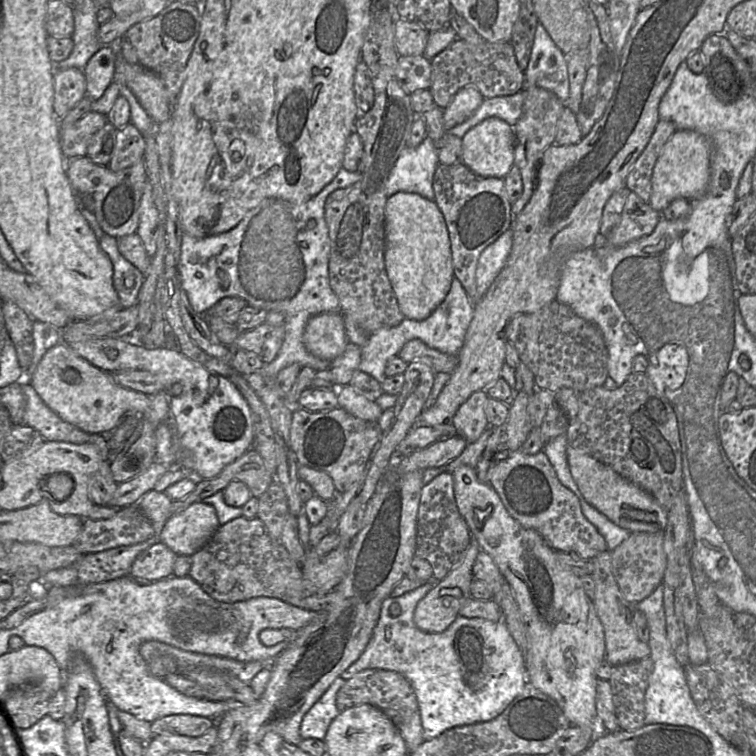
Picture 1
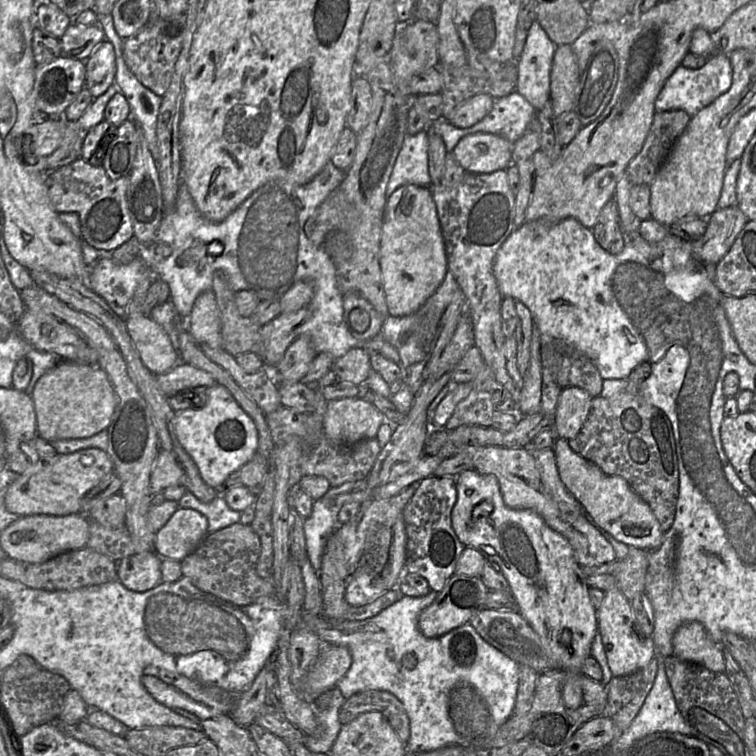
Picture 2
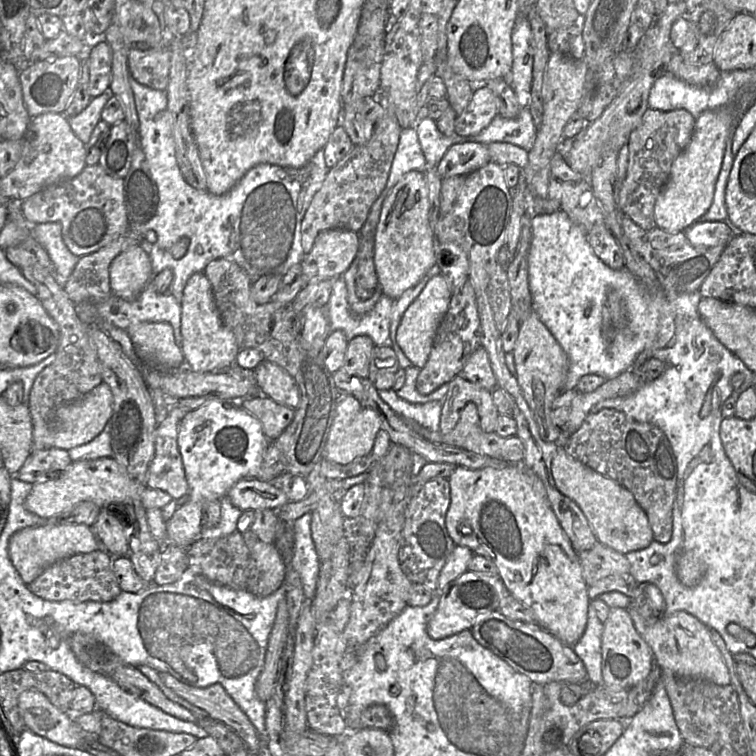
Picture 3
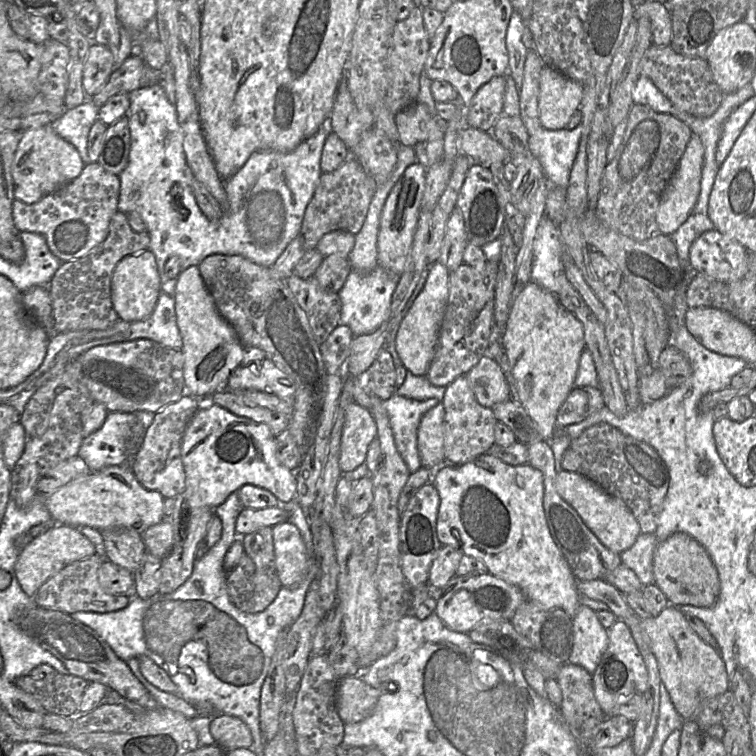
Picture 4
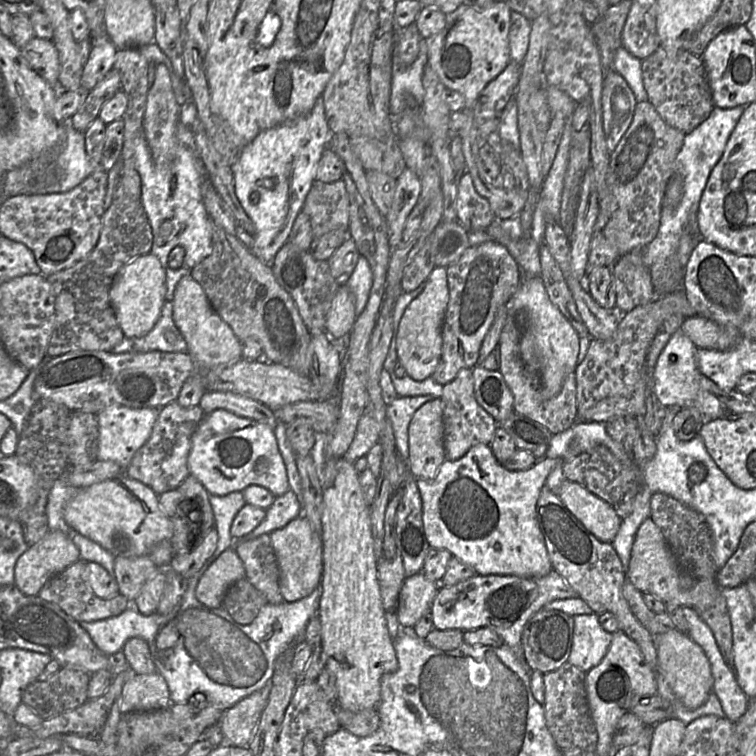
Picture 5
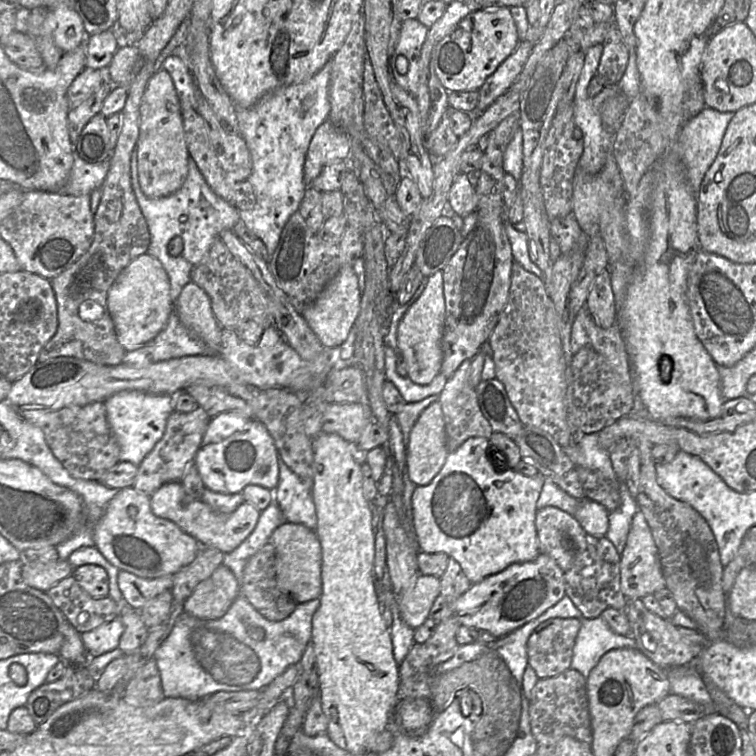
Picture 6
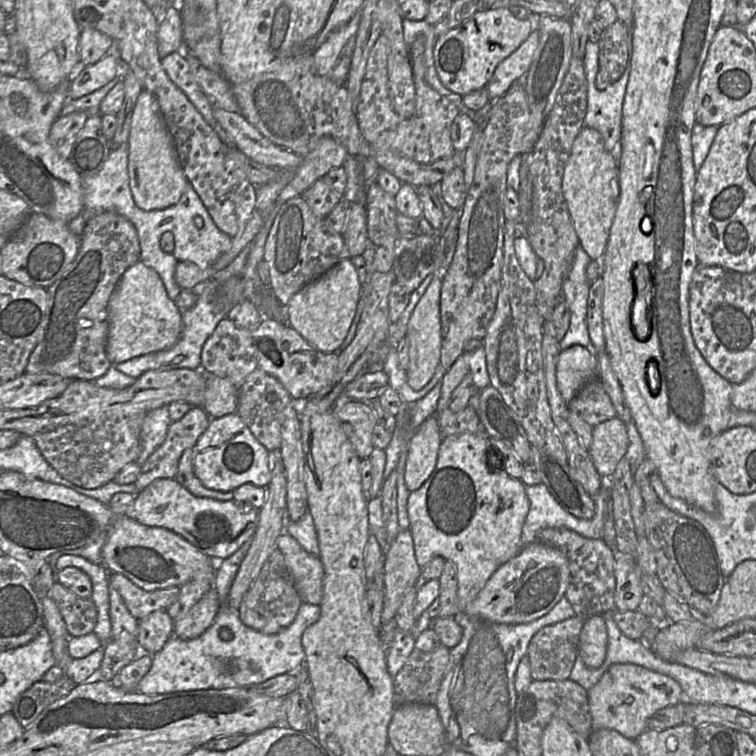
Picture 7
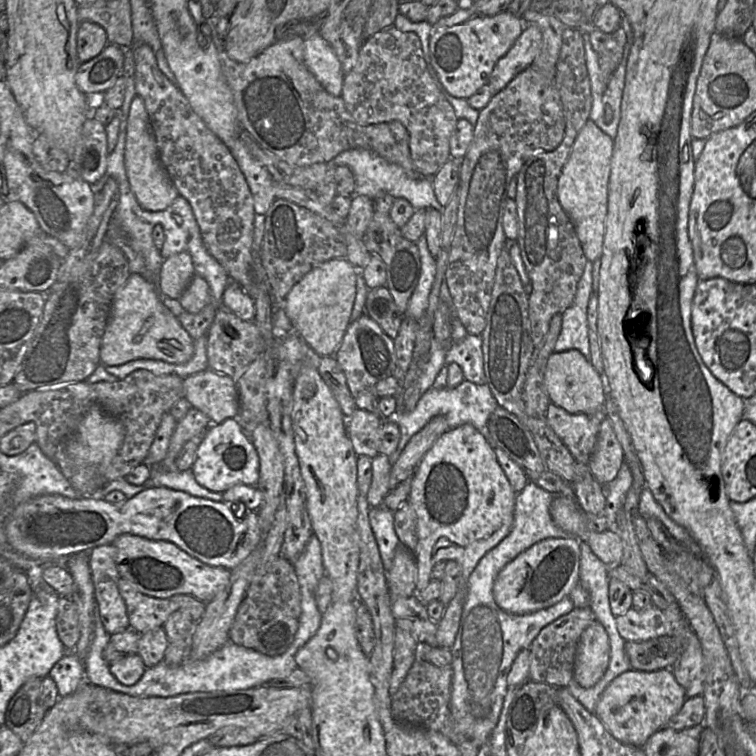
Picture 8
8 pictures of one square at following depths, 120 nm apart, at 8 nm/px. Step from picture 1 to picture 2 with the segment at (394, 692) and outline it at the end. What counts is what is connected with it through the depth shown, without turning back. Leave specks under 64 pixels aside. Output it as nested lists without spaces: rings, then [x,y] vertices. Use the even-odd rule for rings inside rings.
[[[366,690],[345,699],[339,710],[341,724],[347,724],[365,712],[381,712],[396,732],[398,738],[406,743],[410,737],[409,717],[402,702],[392,693],[384,690]]]

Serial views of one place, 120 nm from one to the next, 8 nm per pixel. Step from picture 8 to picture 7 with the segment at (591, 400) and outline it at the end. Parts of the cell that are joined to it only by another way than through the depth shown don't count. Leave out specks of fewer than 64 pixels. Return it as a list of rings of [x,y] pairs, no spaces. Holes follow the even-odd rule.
[[[581,345],[562,350],[557,361],[557,388],[566,403],[570,403],[580,389],[598,377],[596,354]]]

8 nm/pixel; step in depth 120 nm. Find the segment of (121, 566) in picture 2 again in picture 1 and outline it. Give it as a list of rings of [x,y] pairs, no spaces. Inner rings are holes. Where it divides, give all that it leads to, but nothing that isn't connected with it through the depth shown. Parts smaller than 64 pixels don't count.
[[[158,541],[141,552],[134,560],[129,576],[145,582],[156,582],[173,576],[177,555]]]

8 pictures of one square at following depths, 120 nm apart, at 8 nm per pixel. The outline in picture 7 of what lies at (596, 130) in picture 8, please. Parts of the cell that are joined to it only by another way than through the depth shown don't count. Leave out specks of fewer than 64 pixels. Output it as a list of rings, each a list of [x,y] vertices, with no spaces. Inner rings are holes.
[[[583,127],[576,137],[564,169],[562,191],[579,244],[591,260],[602,259],[617,209],[620,189],[617,159],[605,149],[603,137],[597,130]]]

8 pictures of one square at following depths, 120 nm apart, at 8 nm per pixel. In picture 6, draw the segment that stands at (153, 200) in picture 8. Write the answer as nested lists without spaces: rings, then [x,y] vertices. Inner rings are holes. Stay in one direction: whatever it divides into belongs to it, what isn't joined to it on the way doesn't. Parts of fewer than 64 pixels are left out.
[[[158,69],[148,81],[140,104],[137,141],[138,181],[149,198],[161,198],[178,191],[188,176],[188,149],[184,135],[180,100],[168,71]]]

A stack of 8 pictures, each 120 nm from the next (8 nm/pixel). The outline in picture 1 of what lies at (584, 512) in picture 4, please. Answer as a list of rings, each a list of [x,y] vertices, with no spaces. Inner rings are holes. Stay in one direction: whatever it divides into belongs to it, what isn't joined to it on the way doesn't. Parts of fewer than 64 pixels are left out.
[[[570,445],[567,448],[567,461],[571,475],[585,500],[616,525],[630,533],[664,531],[668,511],[665,511],[649,493],[620,476],[609,466]]]

